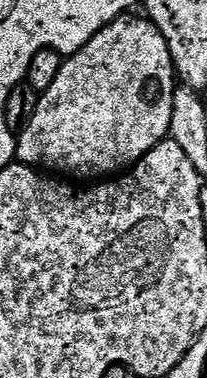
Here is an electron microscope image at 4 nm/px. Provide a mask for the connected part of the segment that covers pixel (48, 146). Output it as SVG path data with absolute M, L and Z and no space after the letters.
M122 17L116 19L114 23L108 23L98 35L91 37L91 41L87 41L87 45L83 45L83 49L79 49L62 62L59 77L55 77L51 89L44 91L37 100L35 117L31 117L31 125L27 125L27 129L16 136L16 162L25 163L28 167L36 167L42 172L52 173L57 177L72 177L77 181L97 181L102 177L113 177L124 172L133 164L138 163L147 153L151 153L151 149L155 149L155 145L165 142L171 125L171 109L173 108L173 92L175 90L175 72L173 58L169 52L169 43L163 37L163 33L159 33L159 29L154 25L152 19L148 17L129 18L133 17Z

